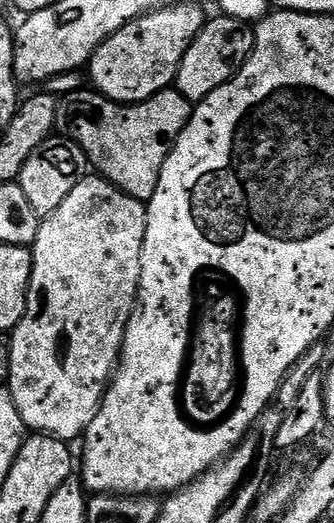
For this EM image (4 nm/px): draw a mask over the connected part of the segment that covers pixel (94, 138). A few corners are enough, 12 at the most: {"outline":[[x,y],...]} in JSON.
{"outline":[[178,89],[58,100],[55,131],[149,202],[193,105]]}

